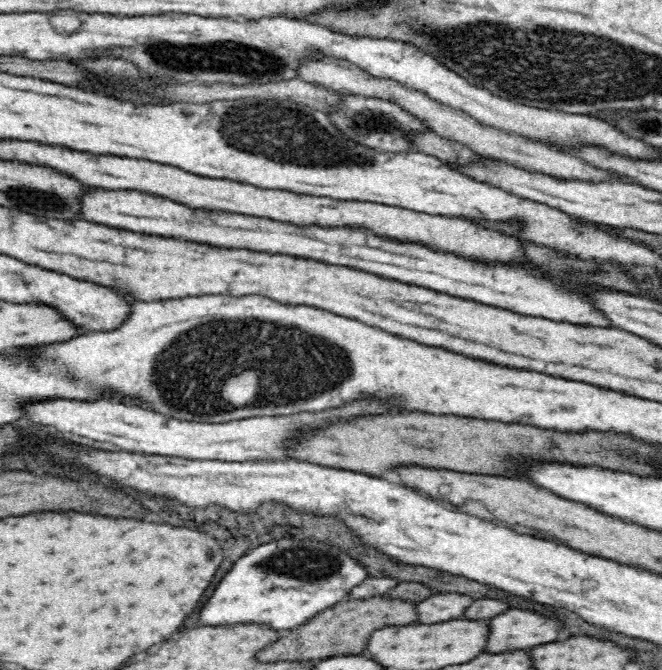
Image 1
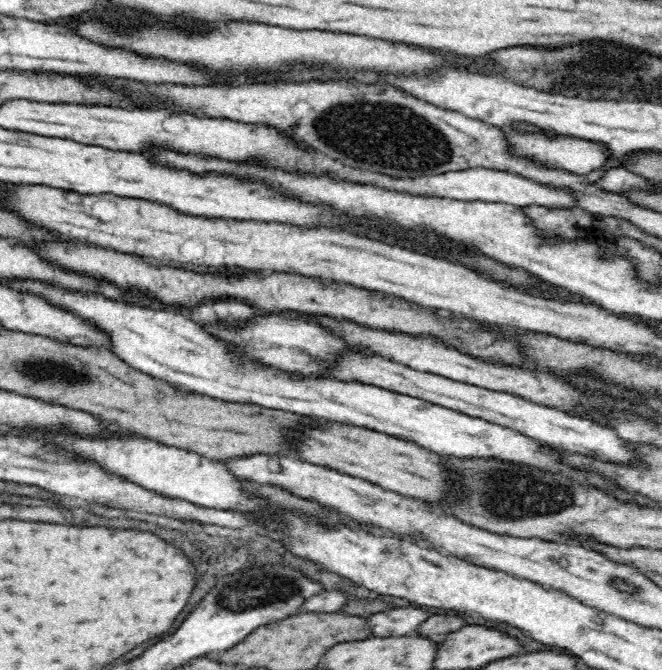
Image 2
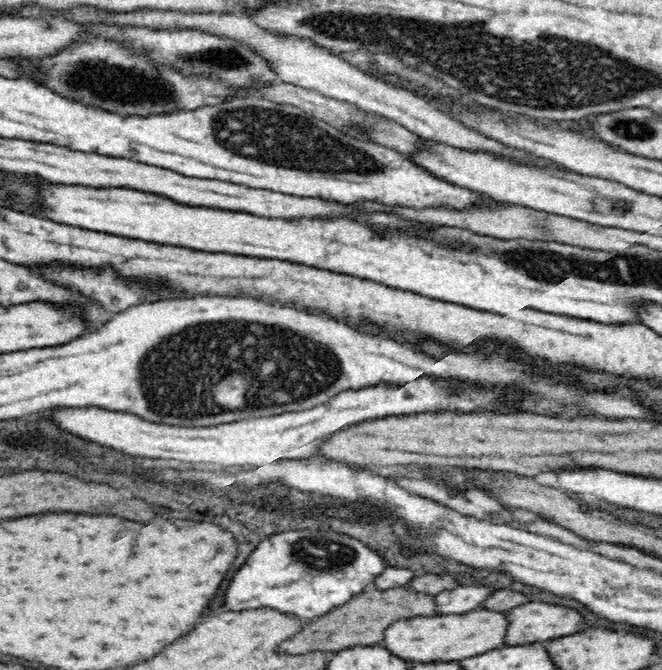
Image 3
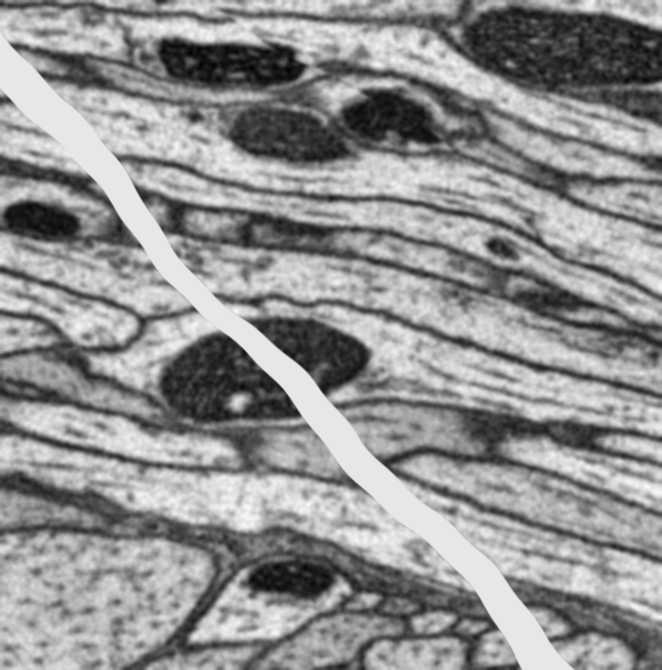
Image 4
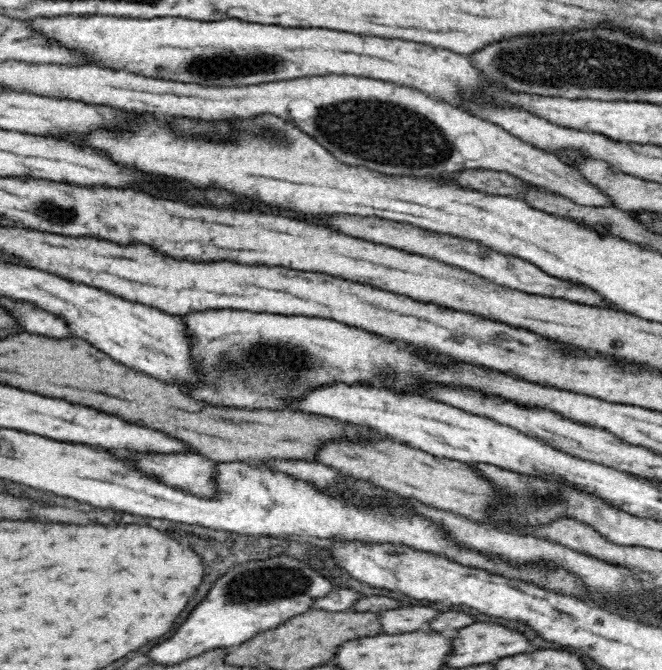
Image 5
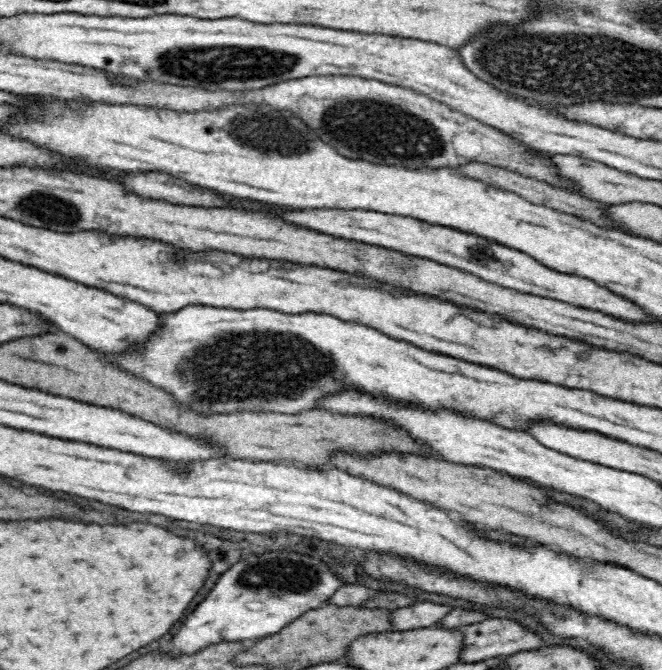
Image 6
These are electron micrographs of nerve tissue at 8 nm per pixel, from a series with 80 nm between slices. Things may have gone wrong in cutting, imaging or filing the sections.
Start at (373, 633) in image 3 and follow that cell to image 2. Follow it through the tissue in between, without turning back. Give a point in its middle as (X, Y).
(293, 647)

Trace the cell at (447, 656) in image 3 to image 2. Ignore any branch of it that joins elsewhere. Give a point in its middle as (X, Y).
(376, 661)

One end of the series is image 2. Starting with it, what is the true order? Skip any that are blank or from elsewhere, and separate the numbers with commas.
2, 5, 6, 4, 1, 3

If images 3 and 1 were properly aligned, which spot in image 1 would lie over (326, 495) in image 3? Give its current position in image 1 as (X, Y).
(317, 500)

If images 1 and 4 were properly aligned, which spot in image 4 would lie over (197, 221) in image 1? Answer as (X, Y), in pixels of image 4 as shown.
(211, 219)

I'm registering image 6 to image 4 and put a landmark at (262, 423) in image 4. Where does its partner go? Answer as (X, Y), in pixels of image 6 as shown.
(263, 412)

